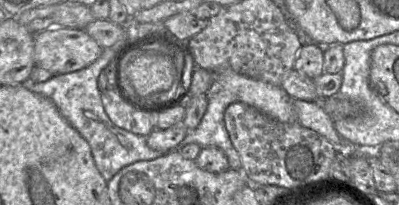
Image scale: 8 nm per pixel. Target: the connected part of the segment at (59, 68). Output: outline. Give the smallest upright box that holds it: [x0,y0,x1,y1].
[34,27,102,75]

